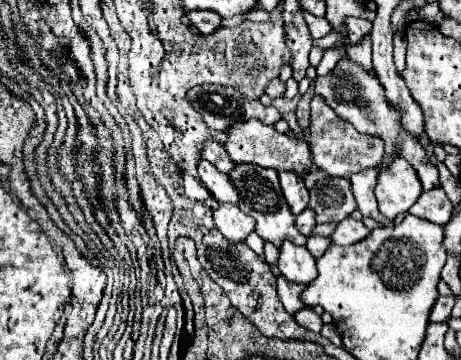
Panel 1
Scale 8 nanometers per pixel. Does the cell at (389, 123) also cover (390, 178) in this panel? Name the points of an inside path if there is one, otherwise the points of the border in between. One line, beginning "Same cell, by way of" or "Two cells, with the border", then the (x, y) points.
Two cells, with the border (379, 169), (386, 169), (387, 165), (390, 165), (397, 157), (405, 158), (416, 169), (418, 178), (423, 186), (423, 191)

